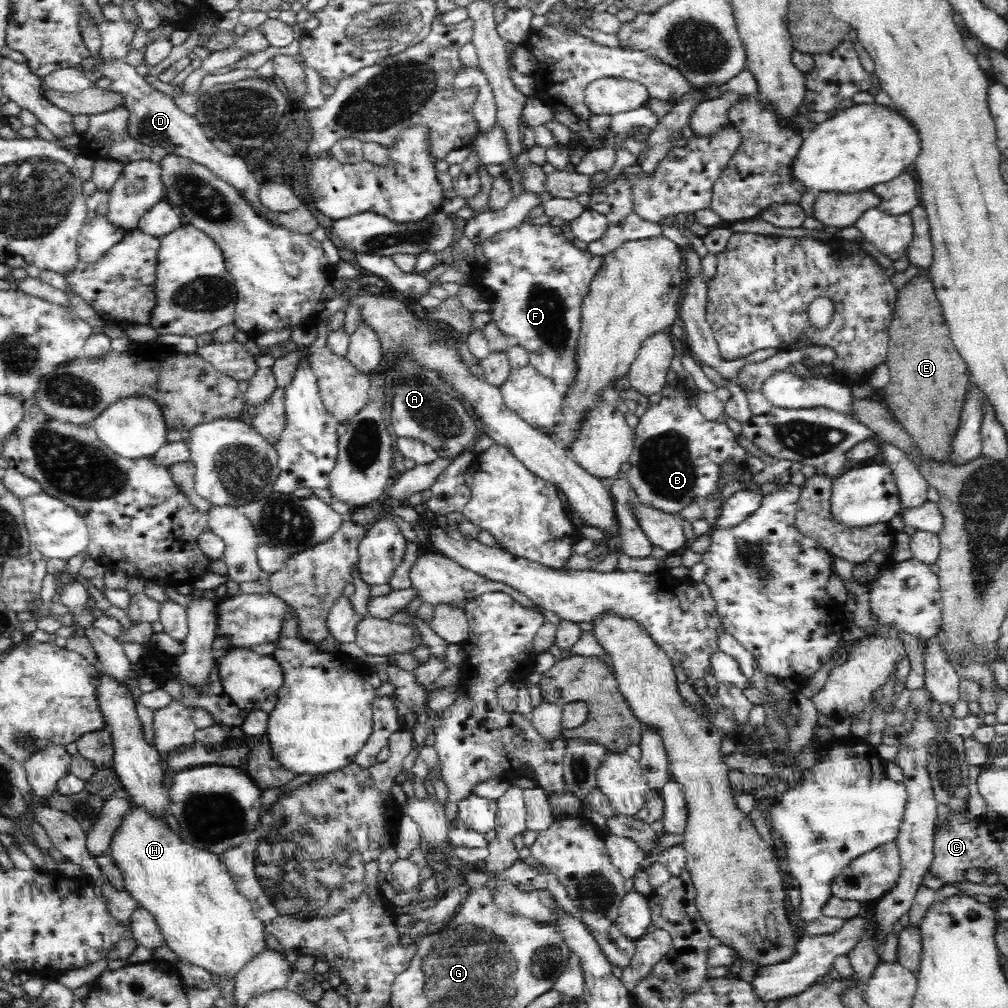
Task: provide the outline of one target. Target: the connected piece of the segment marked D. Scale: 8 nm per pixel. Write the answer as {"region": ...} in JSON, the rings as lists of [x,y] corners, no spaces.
{"region":[[[101,58],[101,62],[103,76],[112,80],[112,84],[108,86],[108,92],[120,93],[124,97],[124,106],[129,111],[127,131],[134,141],[152,149],[157,146],[162,147],[168,154],[188,158],[207,166],[213,173],[216,173],[216,176],[230,183],[241,195],[244,195],[251,206],[257,209],[259,216],[278,224],[276,214],[264,209],[264,206],[259,203],[258,189],[261,184],[256,181],[254,173],[250,171],[244,158],[237,155],[227,156],[224,152],[217,150],[212,140],[205,136],[203,126],[198,123],[198,120],[182,112],[170,96],[156,90],[155,85],[150,85],[143,76],[136,72],[136,67],[126,64],[123,59],[107,62]]]}

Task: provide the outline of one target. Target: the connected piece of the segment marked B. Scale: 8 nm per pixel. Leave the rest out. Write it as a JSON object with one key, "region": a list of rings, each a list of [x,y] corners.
{"region":[[[670,367],[660,402],[649,405],[633,431],[634,446],[628,460],[631,468],[626,478],[641,502],[650,507],[677,515],[694,499],[703,506],[717,487],[721,464],[728,461],[740,466],[734,480],[742,482],[746,488],[755,488],[751,482],[754,475],[745,461],[747,452],[738,445],[733,431],[726,423],[704,418],[691,387]]]}

